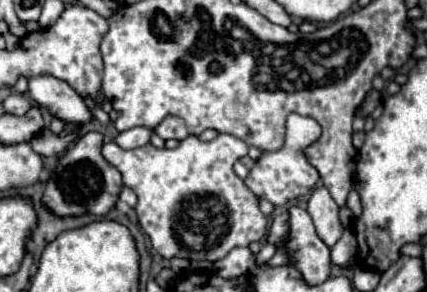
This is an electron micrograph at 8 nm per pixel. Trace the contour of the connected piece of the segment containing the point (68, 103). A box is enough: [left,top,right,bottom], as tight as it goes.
[28,74,94,126]

